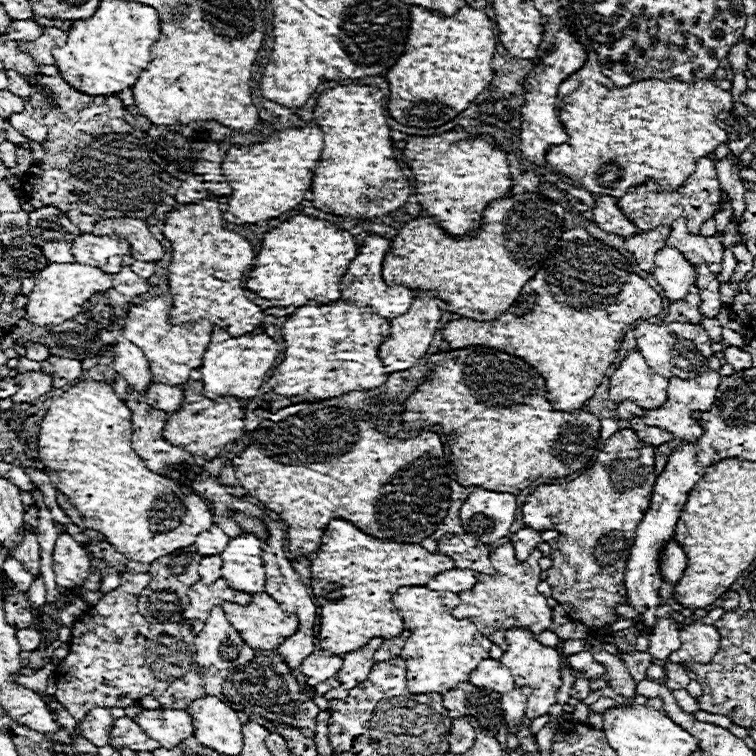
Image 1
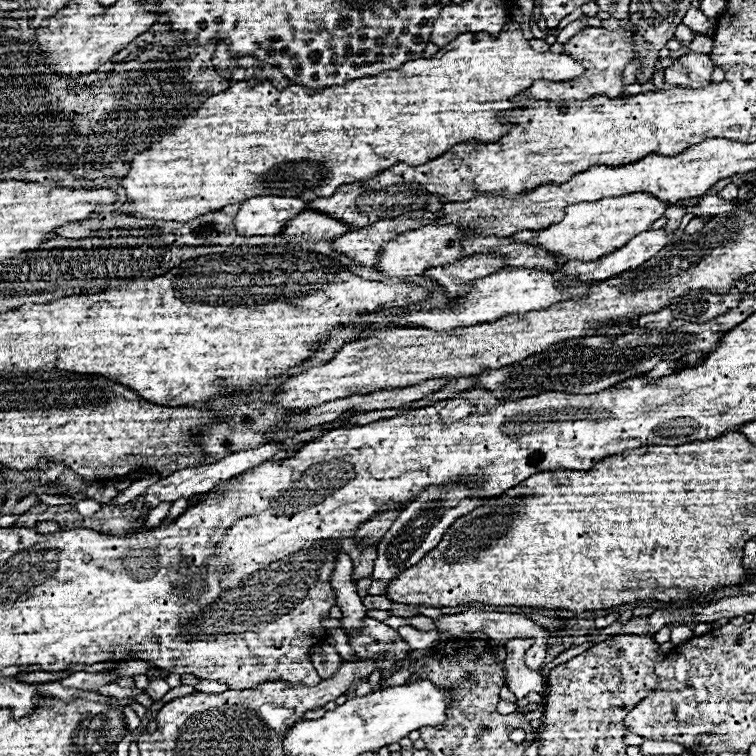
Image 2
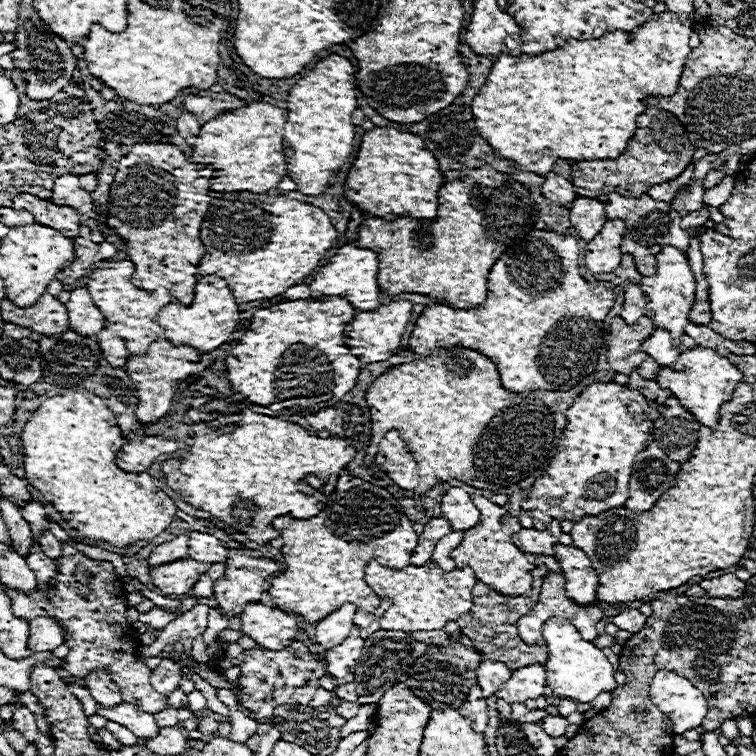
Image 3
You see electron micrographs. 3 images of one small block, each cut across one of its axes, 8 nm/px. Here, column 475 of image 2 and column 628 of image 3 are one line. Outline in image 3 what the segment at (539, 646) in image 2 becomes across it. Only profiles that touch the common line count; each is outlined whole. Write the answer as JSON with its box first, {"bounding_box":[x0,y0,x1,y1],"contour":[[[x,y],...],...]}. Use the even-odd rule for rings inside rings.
{"bounding_box":[604,608,646,632],"contour":[[[628,608],[628,610],[624,610],[624,612],[620,612],[618,616],[614,616],[614,618],[604,618],[606,622],[612,622],[612,624],[616,624],[620,630],[626,630],[626,632],[638,632],[640,628],[644,628],[644,622],[646,622],[646,616],[640,612],[640,610],[636,610],[636,608]]]}

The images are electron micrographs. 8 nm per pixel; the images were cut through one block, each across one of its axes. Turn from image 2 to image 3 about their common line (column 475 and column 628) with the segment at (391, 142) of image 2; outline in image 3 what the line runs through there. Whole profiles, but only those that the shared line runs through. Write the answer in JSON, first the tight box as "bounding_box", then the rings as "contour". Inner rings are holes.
{"bounding_box":[472,12,692,174],"contour":[[[662,12],[662,14],[654,14],[646,24],[634,28],[632,32],[610,32],[604,34],[602,38],[596,40],[568,40],[562,48],[556,48],[552,52],[544,52],[542,56],[508,56],[508,54],[500,54],[488,74],[488,80],[484,84],[484,88],[480,88],[476,100],[472,102],[472,114],[474,114],[474,122],[478,128],[478,134],[492,146],[494,154],[498,158],[508,158],[518,162],[520,166],[524,166],[528,172],[534,174],[548,174],[552,170],[552,166],[556,164],[556,160],[564,158],[564,160],[574,160],[574,162],[582,162],[582,160],[616,160],[616,156],[620,156],[628,144],[628,140],[634,136],[636,132],[636,118],[640,114],[644,114],[644,110],[648,108],[646,98],[648,96],[672,96],[678,90],[678,80],[682,76],[682,68],[684,62],[688,58],[688,54],[692,52],[692,48],[688,46],[688,38],[692,34],[690,24],[680,24],[678,14],[674,12]]]}

